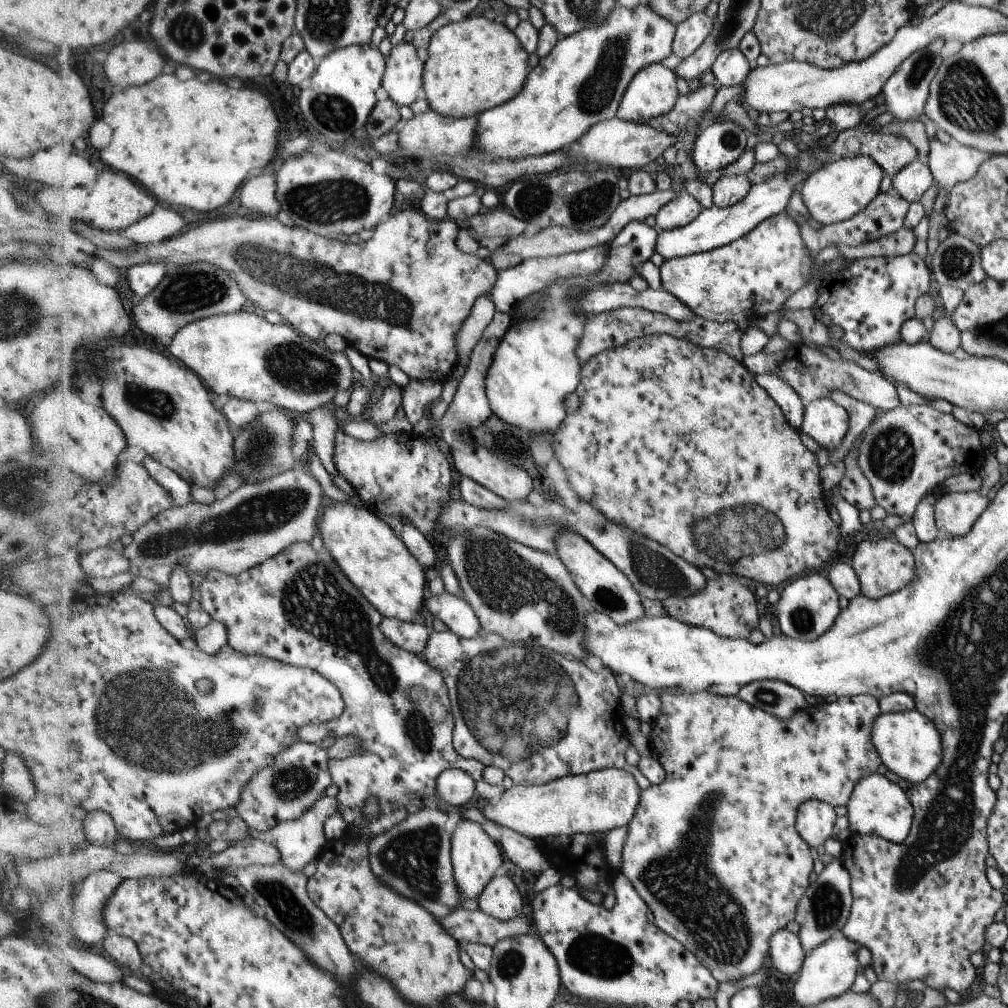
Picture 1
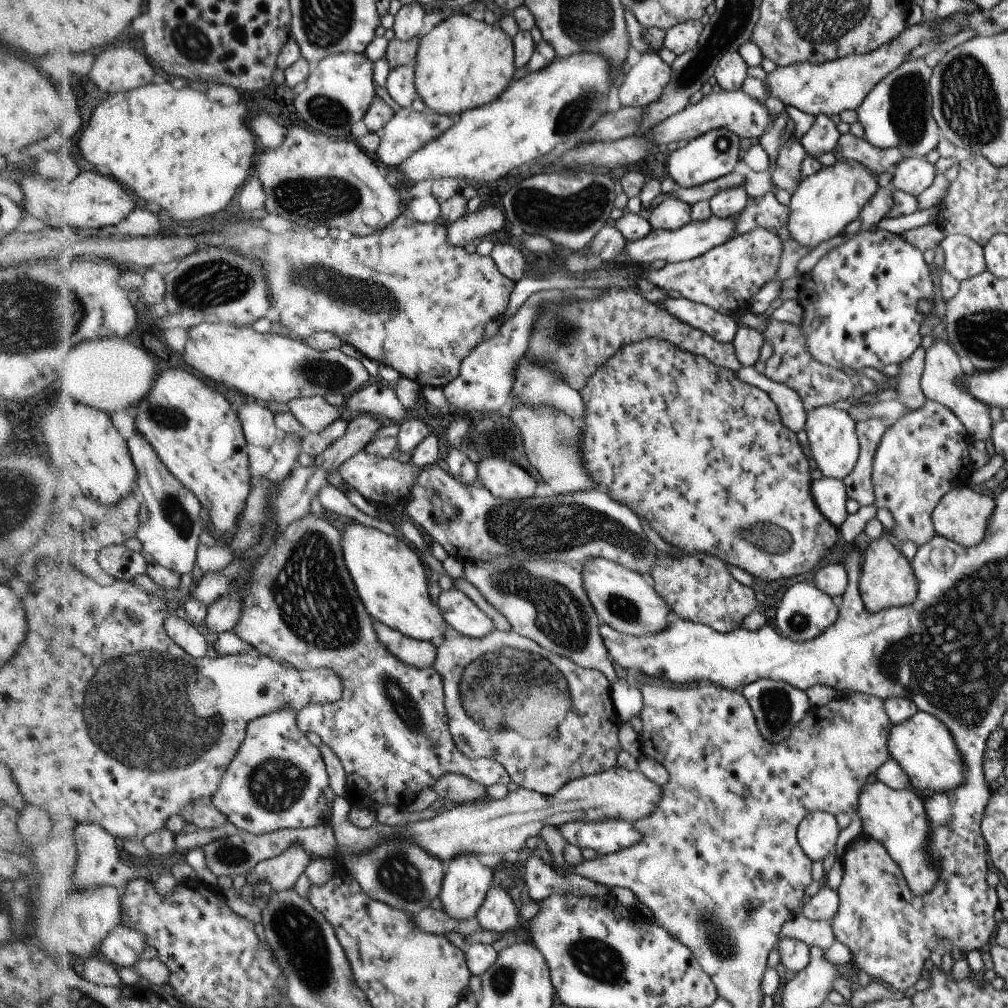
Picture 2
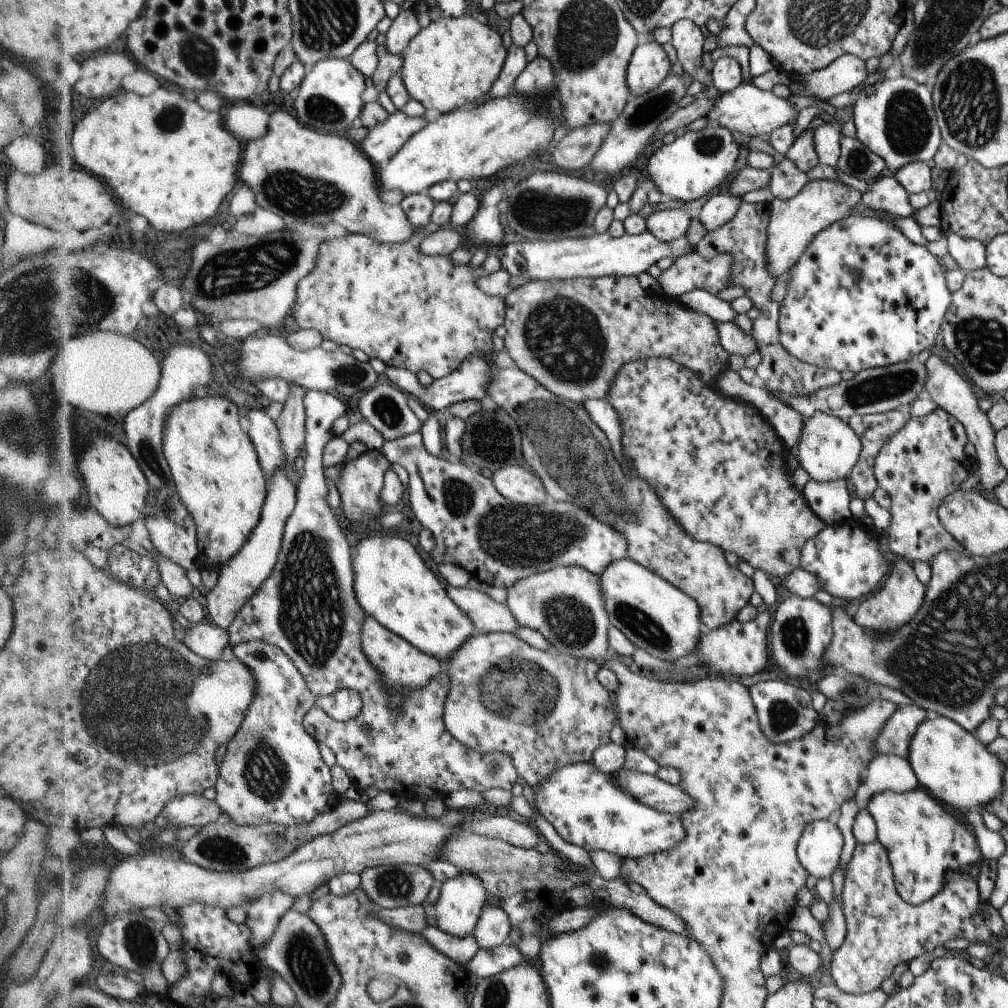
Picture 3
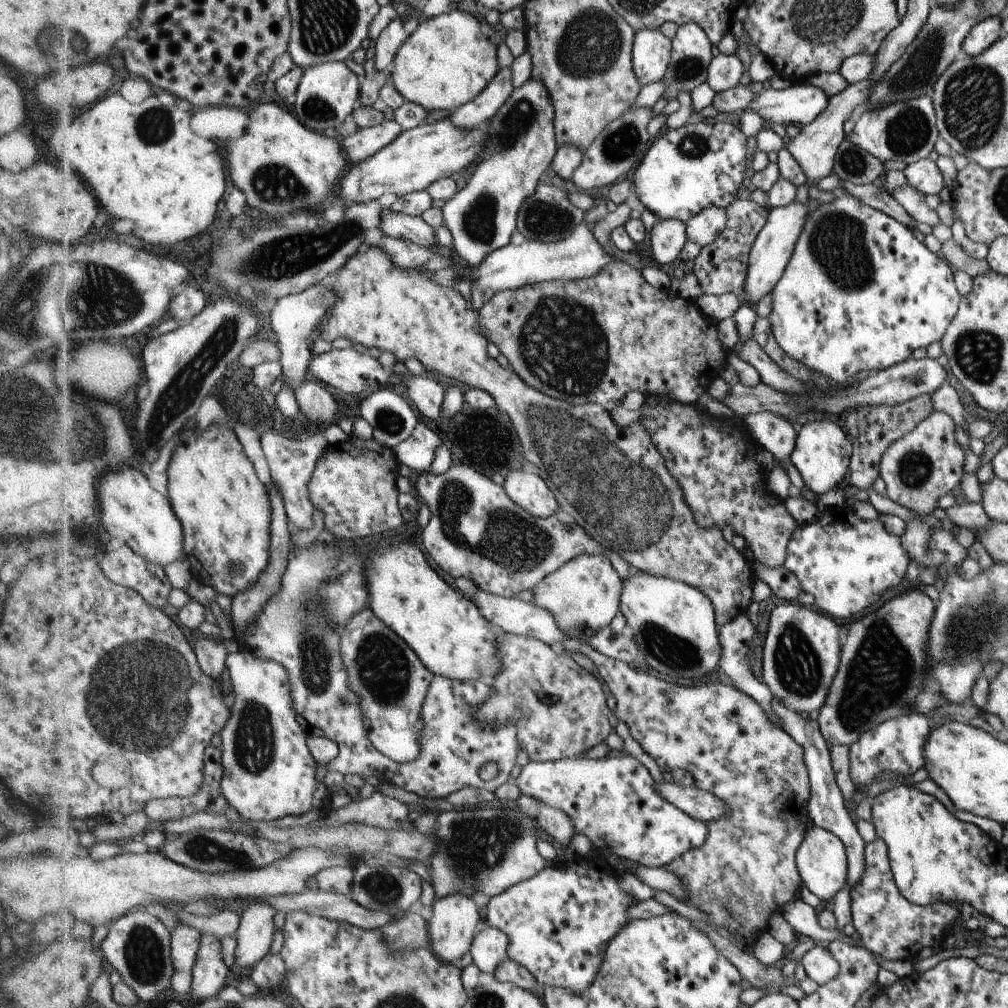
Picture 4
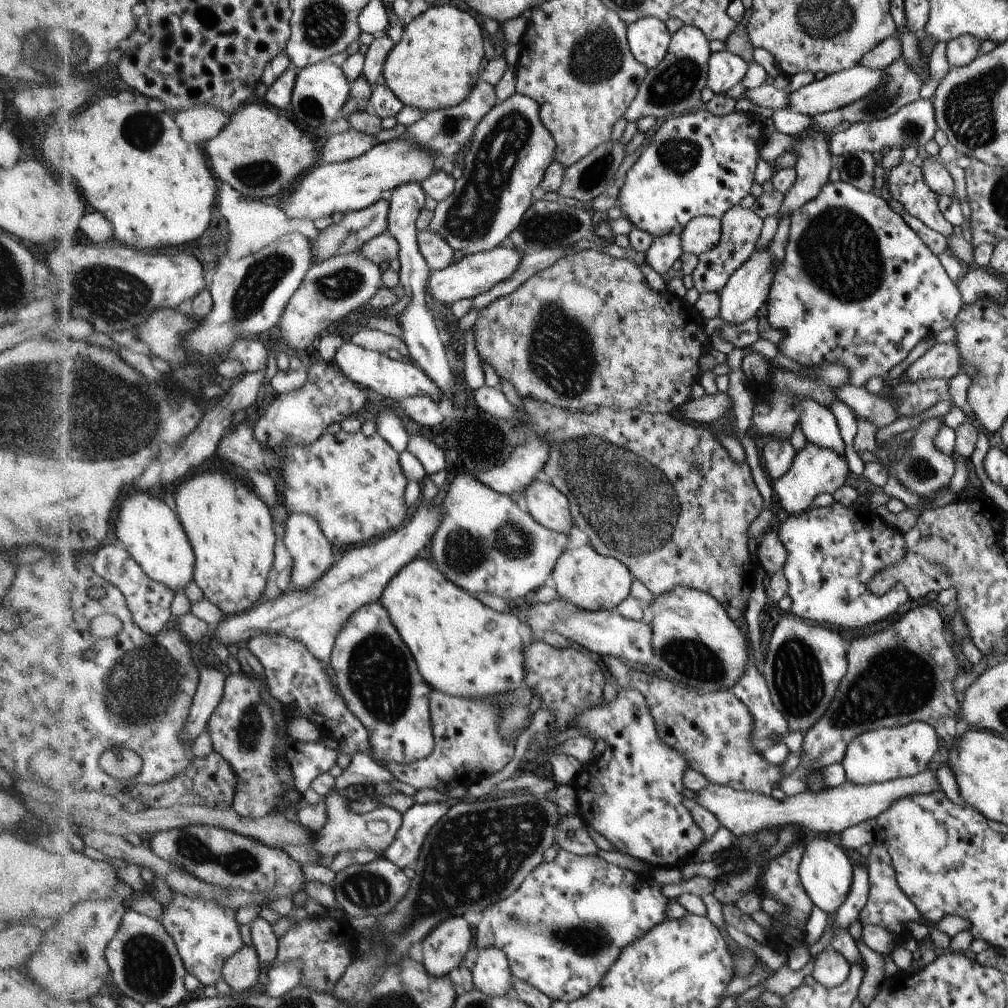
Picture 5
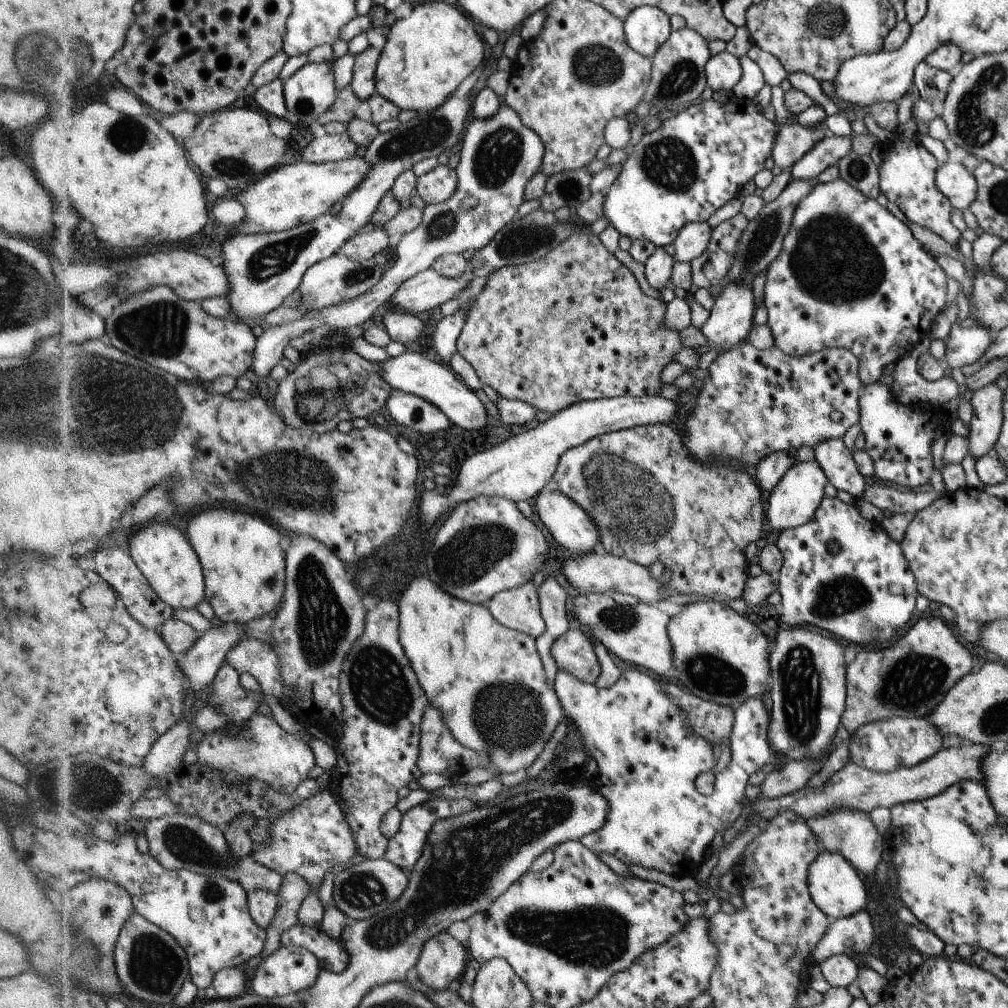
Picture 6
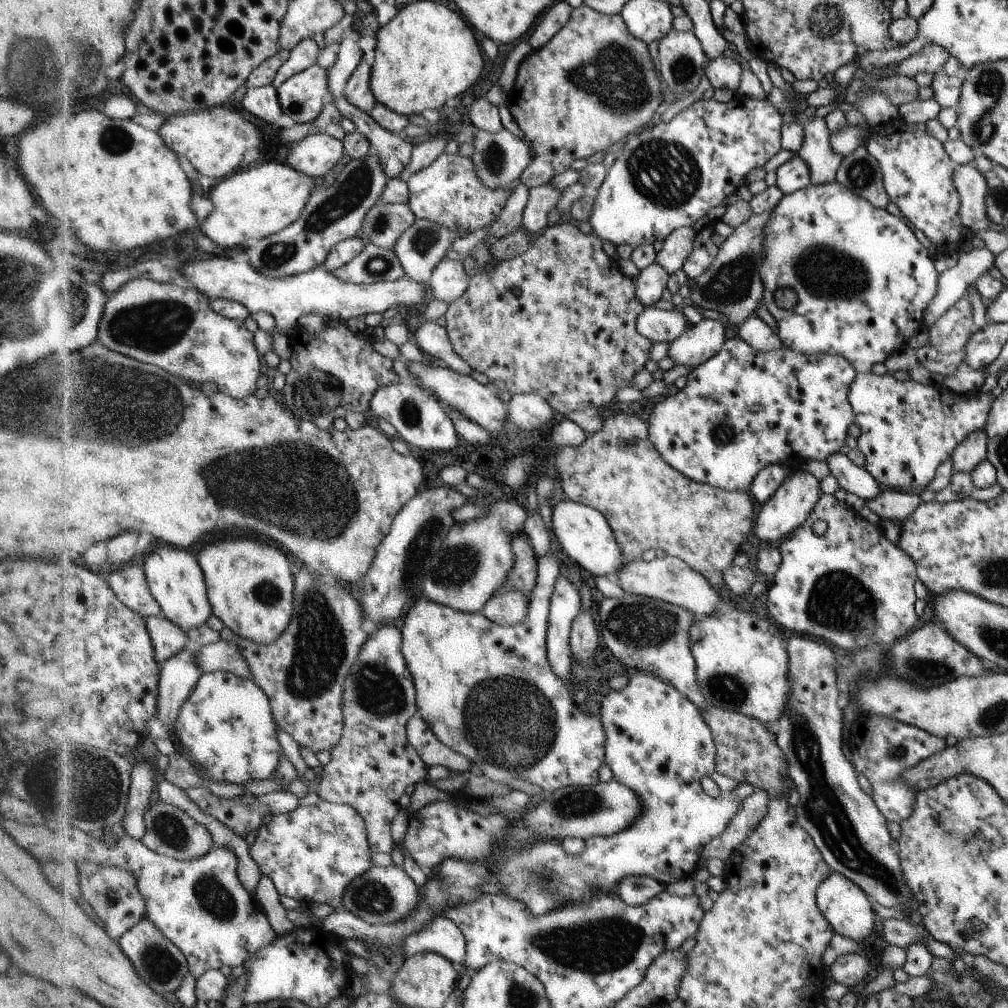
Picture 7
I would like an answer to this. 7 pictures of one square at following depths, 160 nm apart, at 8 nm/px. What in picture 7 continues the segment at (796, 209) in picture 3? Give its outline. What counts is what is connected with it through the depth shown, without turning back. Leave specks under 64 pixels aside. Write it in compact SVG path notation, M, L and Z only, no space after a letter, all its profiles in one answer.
M706 315L670 343L667 356L676 362L675 365L685 364L696 368L719 353L727 340L724 324Z

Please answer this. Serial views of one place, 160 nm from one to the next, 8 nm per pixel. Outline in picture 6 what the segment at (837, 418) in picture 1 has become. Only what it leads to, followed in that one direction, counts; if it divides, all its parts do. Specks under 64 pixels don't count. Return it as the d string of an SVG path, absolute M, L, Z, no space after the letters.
M816 460L797 461L787 470L782 480L774 489L768 501L768 522L773 530L783 531L787 528L797 527L811 520L815 516L815 510L823 502L824 488L828 484L826 473L821 464Z

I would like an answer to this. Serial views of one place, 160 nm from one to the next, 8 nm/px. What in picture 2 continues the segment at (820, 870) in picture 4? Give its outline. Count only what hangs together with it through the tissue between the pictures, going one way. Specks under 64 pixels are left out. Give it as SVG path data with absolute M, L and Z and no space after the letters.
M828 811L808 813L800 821L798 828L800 846L808 858L822 860L830 852L834 852L840 830L832 813Z

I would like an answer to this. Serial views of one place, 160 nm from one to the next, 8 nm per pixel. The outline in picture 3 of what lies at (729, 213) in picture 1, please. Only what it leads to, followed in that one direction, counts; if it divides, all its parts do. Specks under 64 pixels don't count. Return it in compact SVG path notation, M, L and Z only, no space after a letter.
M646 230L642 234L637 235L629 235L628 233L624 233L622 236L619 237L613 237L610 236L607 232L603 234L595 234L593 236L588 237L572 237L572 238L566 238L566 239L558 239L557 241L534 241L531 242L530 239L526 239L524 242L521 243L511 243L504 246L504 250L501 251L499 255L499 259L501 260L501 269L508 270L512 276L528 276L531 278L531 280L534 281L549 281L549 280L566 280L566 279L577 279L577 278L598 278L603 276L619 276L619 275L634 275L637 276L639 274L642 274L642 272L648 272L648 268L652 266L653 264L656 264L660 258L666 258L666 256L670 256L670 258L677 259L678 257L690 254L694 252L696 248L694 248L691 245L691 242L688 240L687 235L679 236L676 240L666 242L661 241L659 238L656 238L650 231Z

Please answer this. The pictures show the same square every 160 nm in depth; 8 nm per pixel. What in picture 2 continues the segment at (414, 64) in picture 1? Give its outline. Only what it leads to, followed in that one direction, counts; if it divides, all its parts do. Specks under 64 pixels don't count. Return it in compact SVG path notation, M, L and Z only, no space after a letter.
M399 66L390 70L387 76L388 94L392 100L406 109L411 108L411 104L416 98L415 69L413 66Z

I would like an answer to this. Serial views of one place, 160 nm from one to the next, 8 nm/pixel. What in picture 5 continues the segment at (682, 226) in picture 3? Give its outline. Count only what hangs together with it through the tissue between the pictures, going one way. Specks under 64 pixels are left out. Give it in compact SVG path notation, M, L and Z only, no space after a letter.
M666 233L655 237L651 248L645 252L645 260L658 272L667 274L672 264L683 256L683 241L680 235Z

